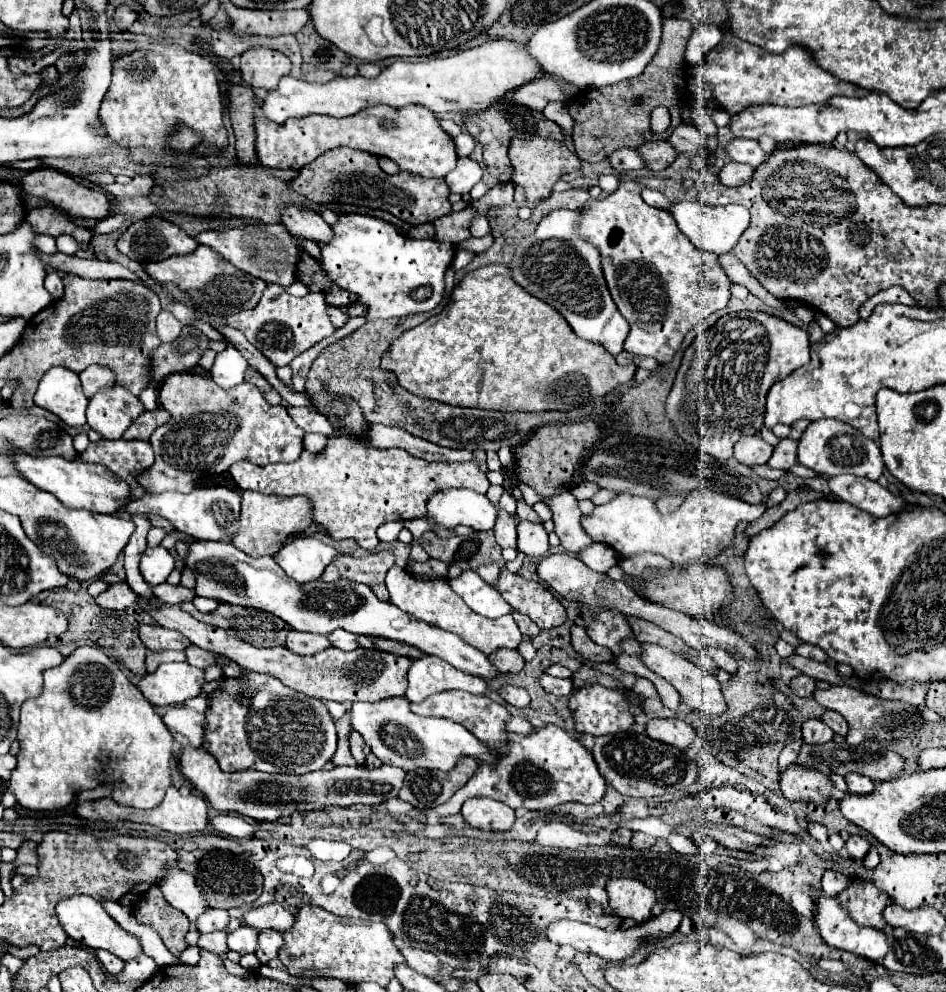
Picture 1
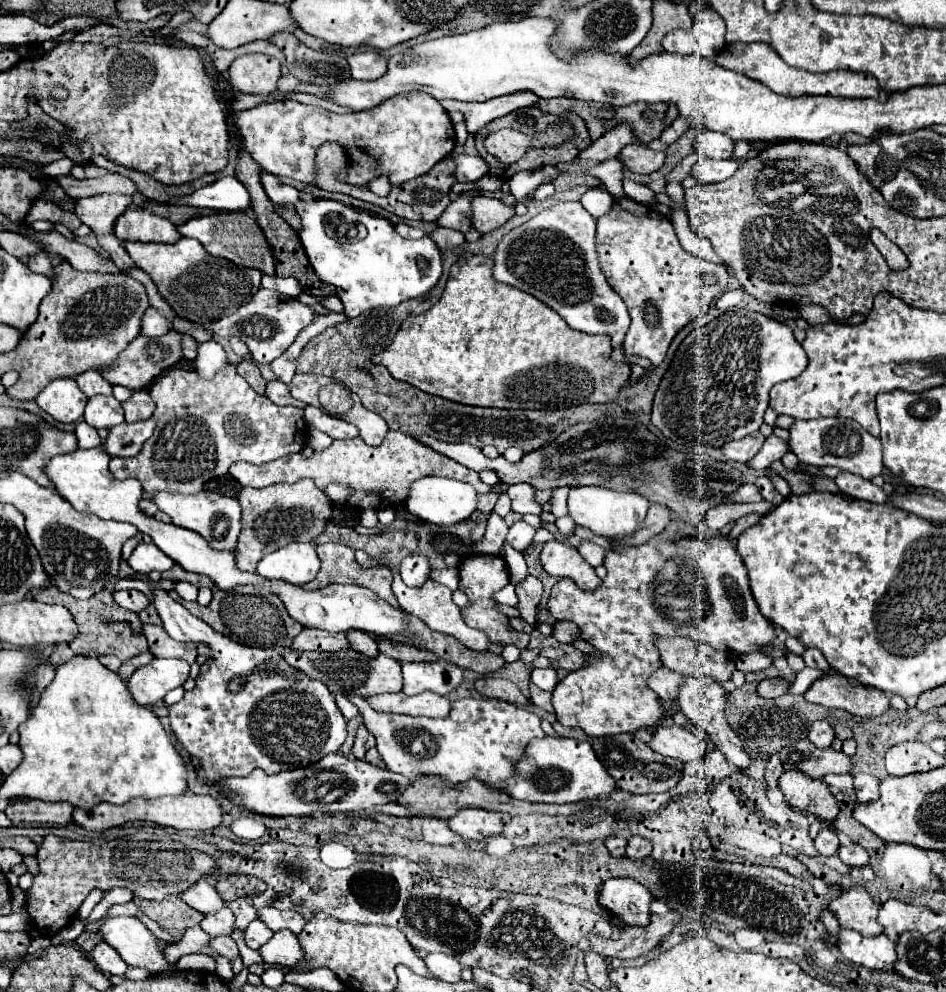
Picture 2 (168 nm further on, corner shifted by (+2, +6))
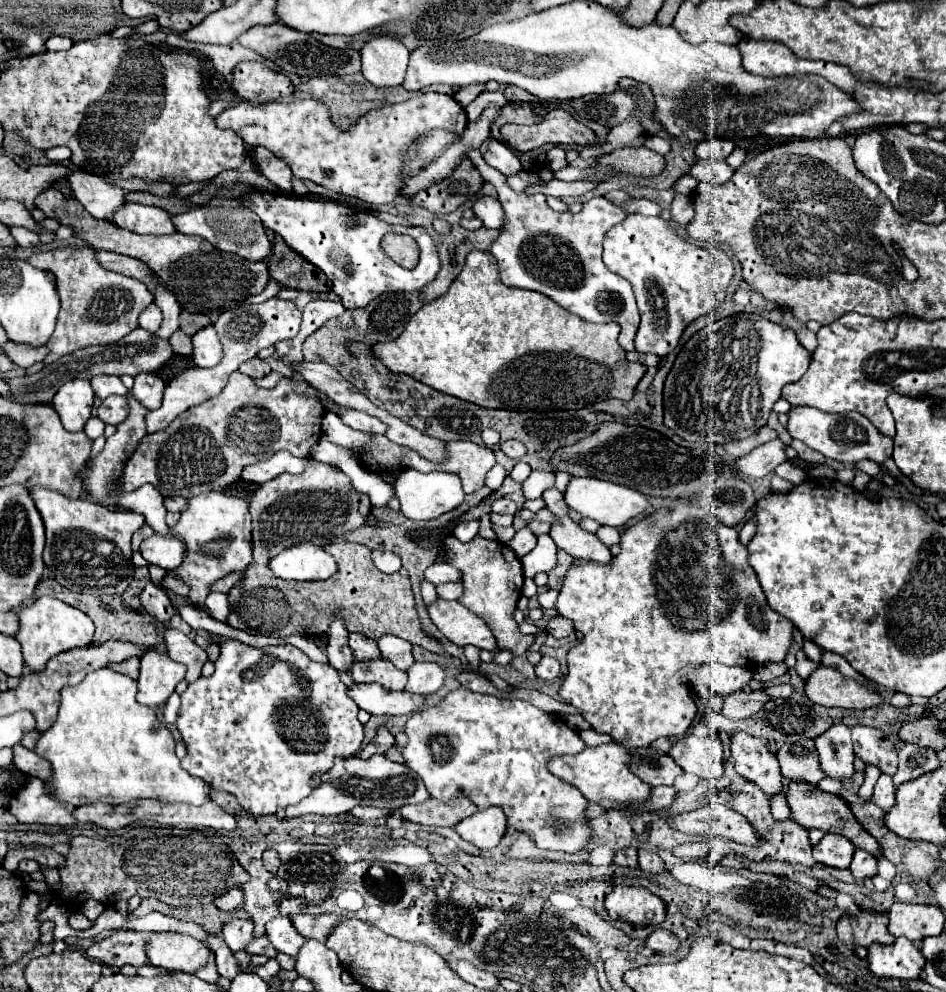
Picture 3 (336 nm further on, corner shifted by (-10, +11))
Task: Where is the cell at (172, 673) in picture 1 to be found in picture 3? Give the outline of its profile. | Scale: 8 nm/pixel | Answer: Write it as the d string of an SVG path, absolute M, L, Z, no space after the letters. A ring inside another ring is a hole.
M150 651L140 661L138 677L138 703L148 707L164 705L166 699L174 693L174 687L184 679L184 665L172 661L166 653Z

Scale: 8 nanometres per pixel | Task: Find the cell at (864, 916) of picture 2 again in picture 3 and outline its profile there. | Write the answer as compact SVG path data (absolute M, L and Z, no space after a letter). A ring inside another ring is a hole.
M860 911L858 915L844 915L838 921L838 939L842 939L848 945L862 945L870 947L874 943L878 945L892 945L894 937L888 933L888 917L884 913L874 913L874 911Z

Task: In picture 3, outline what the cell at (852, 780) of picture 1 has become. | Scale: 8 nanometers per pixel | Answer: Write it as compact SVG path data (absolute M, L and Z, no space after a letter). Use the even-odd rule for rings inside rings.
M880 775L878 783L874 787L872 801L876 801L876 805L880 805L880 809L888 811L894 805L894 801L896 801L894 793L896 793L896 787L892 783L892 777L890 775Z

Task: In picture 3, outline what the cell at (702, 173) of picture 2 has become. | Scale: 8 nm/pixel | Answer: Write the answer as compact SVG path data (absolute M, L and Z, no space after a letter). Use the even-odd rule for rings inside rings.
M696 161L688 175L694 177L696 181L722 185L734 175L734 169L730 169L724 161Z

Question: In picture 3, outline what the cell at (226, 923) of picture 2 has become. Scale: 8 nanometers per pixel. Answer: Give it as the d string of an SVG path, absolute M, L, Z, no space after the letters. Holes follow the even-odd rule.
M236 919L236 921L226 923L222 929L222 937L228 943L228 947L232 949L232 953L246 949L248 941L252 941L252 921Z

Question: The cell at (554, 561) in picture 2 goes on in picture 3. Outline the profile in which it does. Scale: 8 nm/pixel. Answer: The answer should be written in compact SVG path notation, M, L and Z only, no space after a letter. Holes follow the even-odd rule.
M546 489L542 493L542 499L546 503L546 509L550 509L554 515L550 537L560 549L570 553L572 557L584 557L602 565L610 563L610 549L594 533L588 533L568 517L568 505L558 489Z

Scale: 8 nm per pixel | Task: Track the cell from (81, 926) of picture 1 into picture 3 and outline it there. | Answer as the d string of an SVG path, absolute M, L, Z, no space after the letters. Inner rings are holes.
M164 931L164 933L150 933L148 943L148 959L154 967L162 967L168 971L184 971L184 973L196 973L208 963L210 949L202 941Z

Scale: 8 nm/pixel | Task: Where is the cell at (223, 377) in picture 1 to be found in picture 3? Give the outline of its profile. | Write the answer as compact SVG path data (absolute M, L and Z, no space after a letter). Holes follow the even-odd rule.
M212 325L202 327L198 333L192 335L192 347L192 361L198 367L214 367L222 359L222 345Z

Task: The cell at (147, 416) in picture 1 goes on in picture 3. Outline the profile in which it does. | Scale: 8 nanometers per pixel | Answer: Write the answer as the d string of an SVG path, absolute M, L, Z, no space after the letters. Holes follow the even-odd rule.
M140 373L134 377L132 393L146 409L156 409L162 403L164 387L164 381L154 373Z

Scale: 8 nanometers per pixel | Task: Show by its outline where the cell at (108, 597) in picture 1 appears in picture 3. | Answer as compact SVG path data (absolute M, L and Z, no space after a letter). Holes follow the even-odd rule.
M148 583L140 595L140 601L142 601L142 607L152 615L156 617L158 621L162 623L168 623L170 617L176 613L174 607L172 607L172 601L170 597L156 585Z

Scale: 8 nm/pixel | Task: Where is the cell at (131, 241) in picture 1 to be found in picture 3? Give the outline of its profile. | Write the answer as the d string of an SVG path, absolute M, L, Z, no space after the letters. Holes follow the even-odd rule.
M126 203L116 211L112 223L134 231L134 233L152 233L152 235L168 235L174 233L176 227L172 225L172 217L158 207L146 207L138 203Z

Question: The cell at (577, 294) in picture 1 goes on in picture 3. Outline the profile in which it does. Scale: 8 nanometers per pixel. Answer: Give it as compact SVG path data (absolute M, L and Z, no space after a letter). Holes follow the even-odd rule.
M478 149L468 151L468 159L480 169L484 181L494 185L504 211L500 235L490 245L490 253L498 263L500 281L508 287L538 291L590 323L618 323L622 329L618 343L626 351L632 351L640 323L636 299L630 283L618 273L612 273L602 261L602 241L608 229L624 221L626 213L604 197L586 201L580 213L556 213L546 205L542 193L528 195L512 191L506 177L486 165Z

